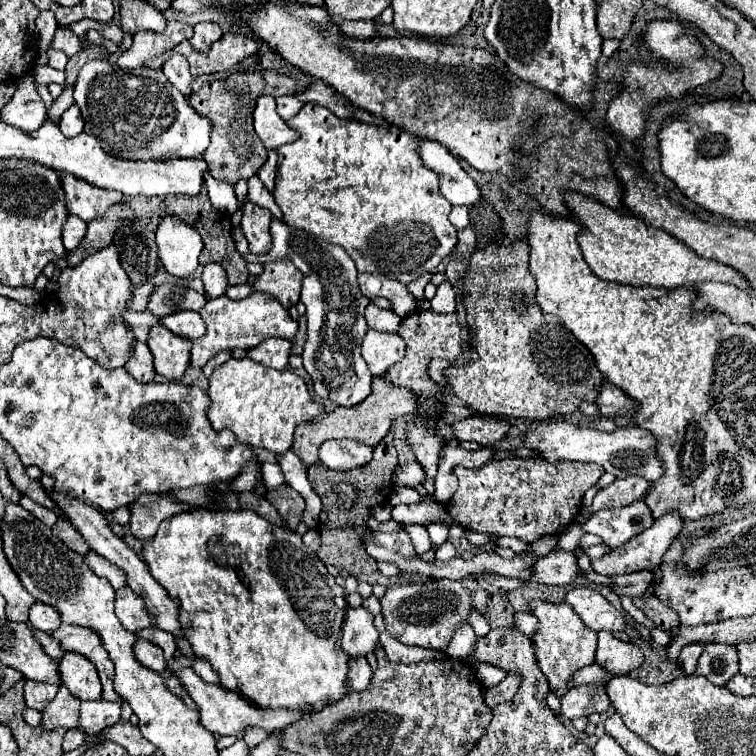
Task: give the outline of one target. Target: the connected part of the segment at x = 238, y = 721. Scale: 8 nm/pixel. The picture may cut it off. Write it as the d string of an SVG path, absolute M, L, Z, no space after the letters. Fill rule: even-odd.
M179 668L179 670L171 670L169 672L173 676L179 678L181 686L187 690L187 694L193 698L193 702L197 704L197 710L201 714L201 722L203 726L211 732L211 734L219 734L219 736L229 736L229 734L239 734L243 732L247 726L259 726L267 732L271 730L281 730L283 726L289 726L293 722L297 722L299 718L303 718L303 714L299 712L291 712L291 710L263 710L263 708L255 708L249 706L249 702L245 698L241 698L237 692L223 688L221 684L209 684L203 682L201 676L195 674L193 668Z

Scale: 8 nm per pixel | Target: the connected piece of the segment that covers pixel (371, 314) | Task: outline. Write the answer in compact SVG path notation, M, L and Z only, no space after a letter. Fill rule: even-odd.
M375 304L367 306L365 320L367 320L367 326L377 332L397 332L401 324L401 318L393 310L383 310Z

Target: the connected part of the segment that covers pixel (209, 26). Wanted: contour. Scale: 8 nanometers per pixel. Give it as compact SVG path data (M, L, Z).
M199 22L195 26L195 32L193 32L193 38L189 40L189 44L193 46L193 50L197 50L199 54L207 52L211 48L213 42L217 42L219 38L223 36L219 24L215 22Z

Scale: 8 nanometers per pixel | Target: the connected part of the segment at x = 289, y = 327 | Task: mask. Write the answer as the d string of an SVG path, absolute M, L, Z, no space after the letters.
M255 291L242 300L232 300L224 294L215 300L209 300L199 314L205 320L207 332L205 336L193 342L191 366L195 368L201 368L209 358L213 358L215 354L223 350L235 350L235 348L249 350L261 344L265 338L291 340L297 332L297 322L291 320L287 310L275 298L259 291Z

